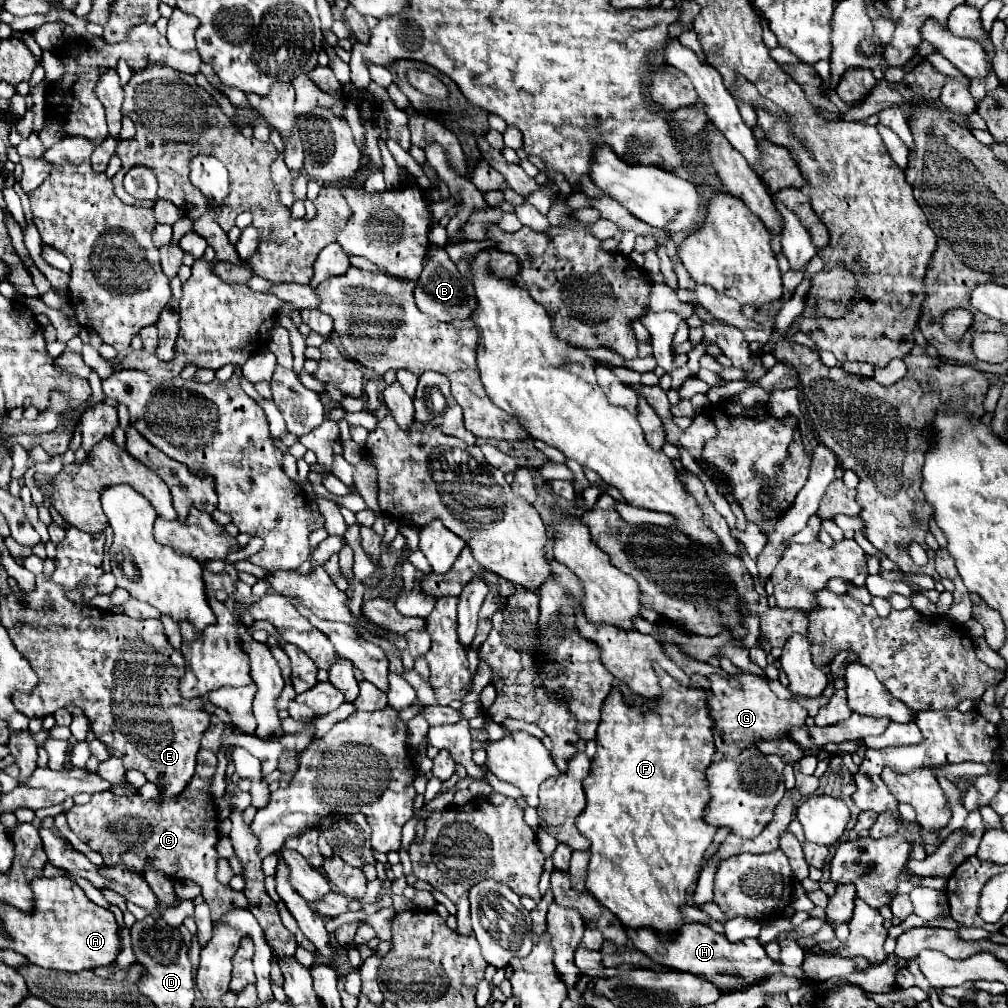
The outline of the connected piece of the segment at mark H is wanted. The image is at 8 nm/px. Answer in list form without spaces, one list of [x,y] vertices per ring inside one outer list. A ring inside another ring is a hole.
[[[686,923],[684,927],[680,927],[680,935],[676,935],[668,943],[660,943],[652,929],[638,929],[638,931],[628,929],[626,933],[632,939],[634,947],[646,953],[654,963],[670,969],[678,969],[678,971],[706,975],[706,979],[712,983],[718,983],[722,991],[734,991],[738,987],[752,985],[766,975],[778,973],[776,963],[766,955],[758,939],[744,939],[740,943],[730,943],[722,933],[716,933],[710,927],[700,923]],[[712,975],[718,975],[718,977],[712,977]],[[722,977],[740,977],[740,979],[722,979]]]

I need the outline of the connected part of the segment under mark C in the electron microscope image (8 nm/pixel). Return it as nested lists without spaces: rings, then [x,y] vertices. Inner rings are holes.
[[[212,719],[212,725],[202,737],[202,747],[198,751],[196,773],[188,787],[176,799],[160,795],[158,799],[142,801],[140,795],[116,797],[110,791],[94,793],[88,805],[74,805],[66,811],[68,827],[74,831],[92,851],[104,857],[104,865],[112,867],[124,861],[130,869],[138,871],[138,859],[150,859],[156,869],[164,871],[172,879],[192,879],[202,887],[202,897],[210,905],[212,919],[218,923],[228,911],[236,907],[248,909],[248,899],[243,891],[234,891],[216,879],[218,853],[216,843],[220,839],[216,829],[216,813],[210,799],[210,779],[216,773],[220,741],[226,733],[226,723]]]

